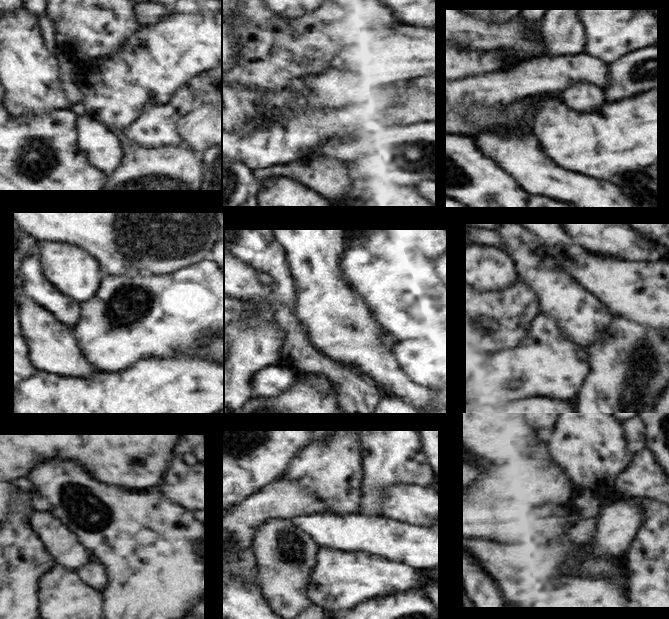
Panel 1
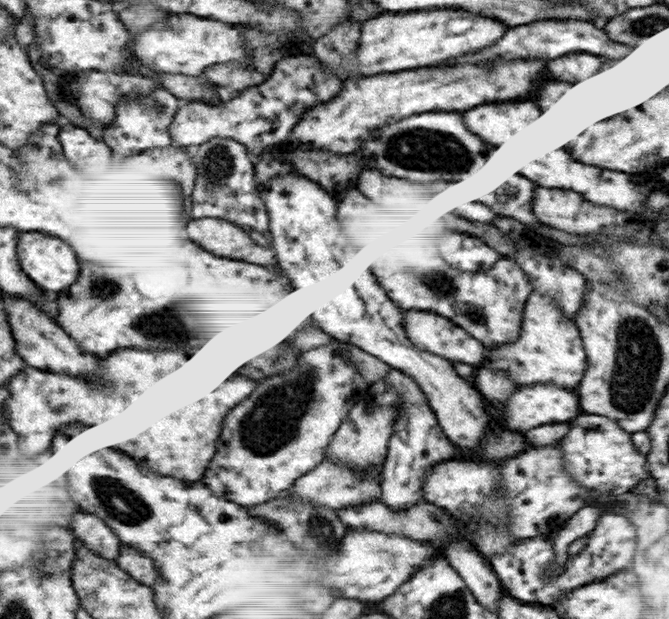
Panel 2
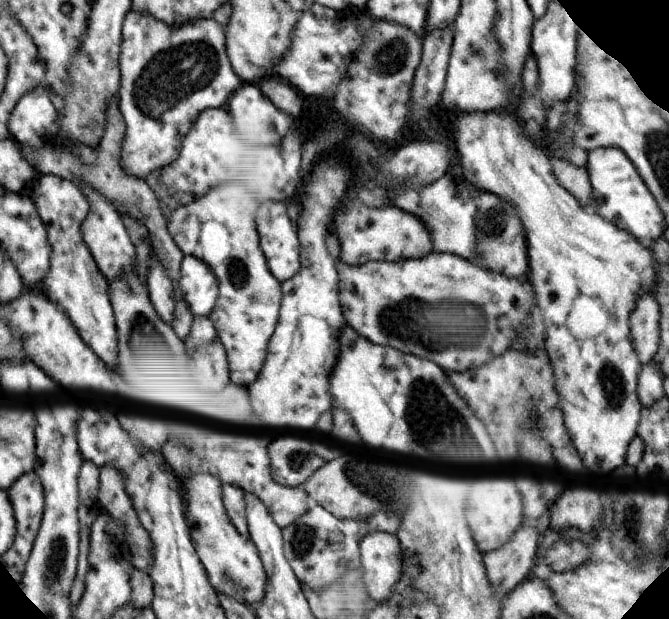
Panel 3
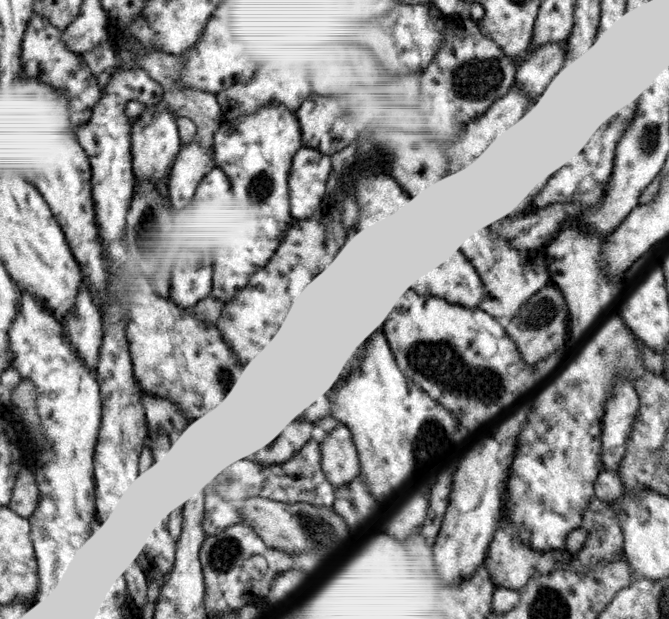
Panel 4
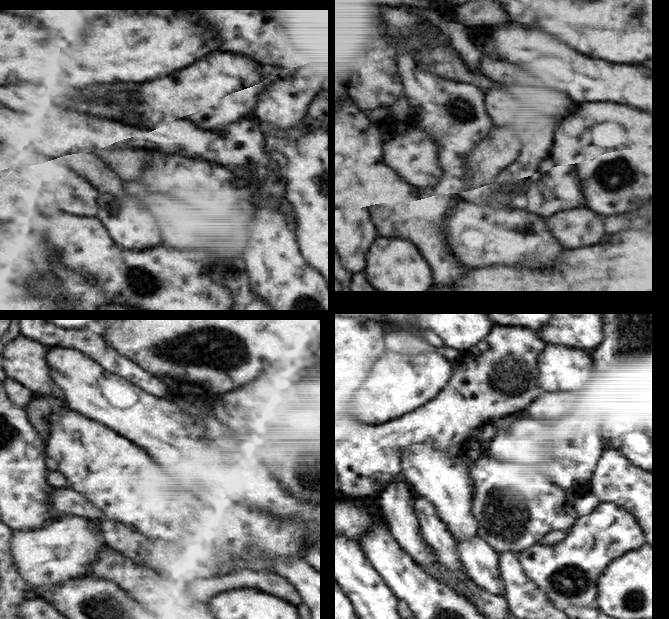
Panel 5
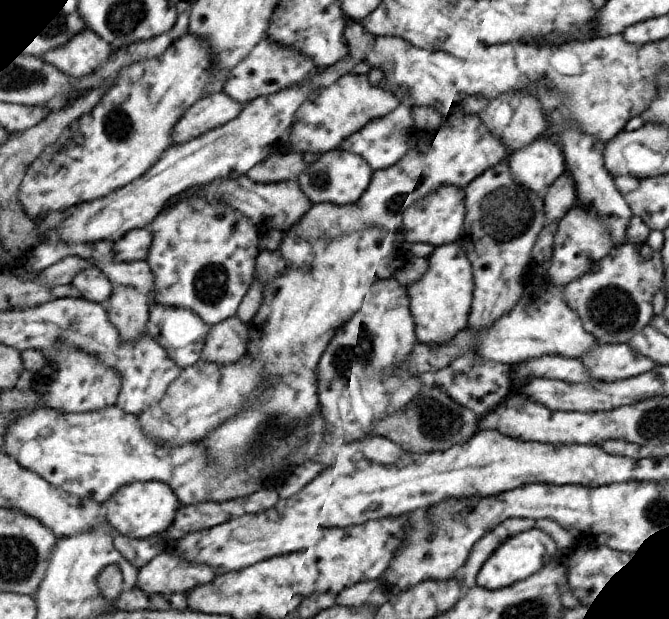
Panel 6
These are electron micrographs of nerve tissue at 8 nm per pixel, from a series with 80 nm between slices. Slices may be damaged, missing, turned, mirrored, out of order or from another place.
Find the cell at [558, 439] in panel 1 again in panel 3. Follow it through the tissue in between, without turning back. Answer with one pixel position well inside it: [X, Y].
[259, 28]

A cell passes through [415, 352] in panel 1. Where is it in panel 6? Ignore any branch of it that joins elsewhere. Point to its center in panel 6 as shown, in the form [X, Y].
[437, 218]

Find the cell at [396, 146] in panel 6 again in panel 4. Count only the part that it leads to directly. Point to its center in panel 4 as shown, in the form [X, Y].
[194, 162]

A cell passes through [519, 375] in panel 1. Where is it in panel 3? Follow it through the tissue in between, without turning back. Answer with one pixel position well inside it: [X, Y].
[211, 152]

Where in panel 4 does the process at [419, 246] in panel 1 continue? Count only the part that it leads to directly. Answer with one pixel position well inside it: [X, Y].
[191, 284]

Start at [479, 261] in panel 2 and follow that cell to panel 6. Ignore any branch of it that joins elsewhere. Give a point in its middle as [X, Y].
[340, 177]

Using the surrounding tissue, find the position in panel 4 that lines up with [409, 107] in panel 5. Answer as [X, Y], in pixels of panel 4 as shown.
[238, 605]

